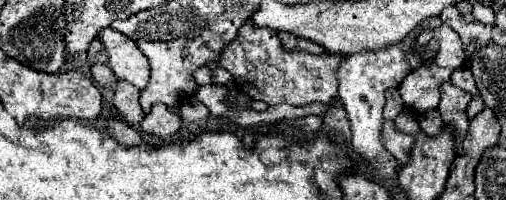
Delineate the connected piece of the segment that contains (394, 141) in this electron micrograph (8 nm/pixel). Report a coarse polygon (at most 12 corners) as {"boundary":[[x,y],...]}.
{"boundary":[[382,123],[382,145],[400,165],[408,161],[414,137]]}

